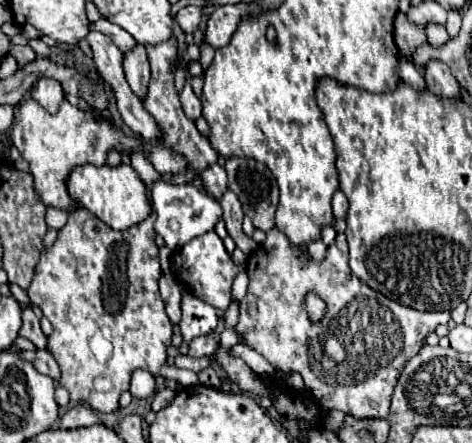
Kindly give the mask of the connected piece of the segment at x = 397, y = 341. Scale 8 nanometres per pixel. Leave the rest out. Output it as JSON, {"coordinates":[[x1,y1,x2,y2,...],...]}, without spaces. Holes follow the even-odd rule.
{"coordinates":[[270,229,266,233,266,241,260,243,252,255,248,255,246,273,250,281,248,293,240,301,240,319,234,327,236,333,242,337,242,343,258,351,276,371,300,373,304,379,306,391,312,395,316,405,330,411,338,409,360,419,388,415,390,397,392,397,400,371,404,369,408,359,414,357,422,349,422,345,426,343,426,337,440,323,448,323,450,319,448,311,440,311,440,313,416,311,370,289,364,281,360,281,350,271,348,245,342,233,338,233,336,243,328,247,326,259,318,263,310,257,304,259,300,251,294,245,290,245,284,233,280,233,278,229],[308,291,314,291,326,303,326,313,320,323,312,323,312,319,308,319,308,313,304,307,304,297],[310,339,322,341,322,347,308,347]]}

